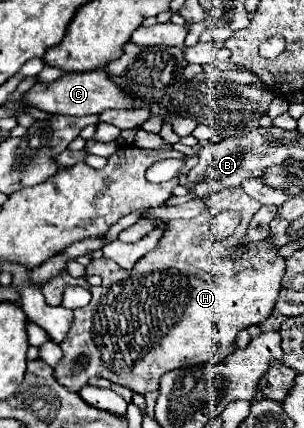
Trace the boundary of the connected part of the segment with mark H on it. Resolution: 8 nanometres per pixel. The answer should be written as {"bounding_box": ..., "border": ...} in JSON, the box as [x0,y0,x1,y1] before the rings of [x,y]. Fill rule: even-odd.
{"bounding_box":[41,187,285,393],"border":[[[241,187],[213,193],[207,197],[207,201],[211,209],[217,209],[217,213],[221,209],[235,209],[241,213],[241,223],[235,235],[223,241],[213,239],[209,213],[199,215],[195,219],[173,219],[167,223],[165,233],[159,239],[157,247],[147,255],[143,255],[133,269],[123,269],[115,261],[101,257],[101,259],[93,259],[85,267],[85,277],[75,279],[65,269],[41,285],[41,291],[45,293],[45,301],[49,301],[49,305],[61,303],[63,291],[69,285],[83,285],[93,293],[89,305],[75,309],[75,321],[67,337],[61,341],[61,349],[65,357],[61,365],[55,367],[55,377],[57,381],[61,381],[61,385],[79,391],[79,387],[85,385],[91,377],[105,377],[137,393],[153,391],[159,387],[159,379],[167,371],[173,371],[177,367],[203,365],[203,363],[215,365],[223,361],[229,353],[237,349],[235,337],[241,329],[247,329],[249,325],[259,325],[271,315],[277,295],[281,291],[281,279],[285,275],[285,259],[277,255],[277,247],[273,245],[273,241],[259,241],[255,249],[235,251],[237,243],[243,241],[245,229],[253,213],[259,209],[259,203],[247,197]],[[89,275],[99,275],[103,283],[99,287],[89,287],[87,283]],[[77,357],[85,357],[87,363],[75,367]]]}

